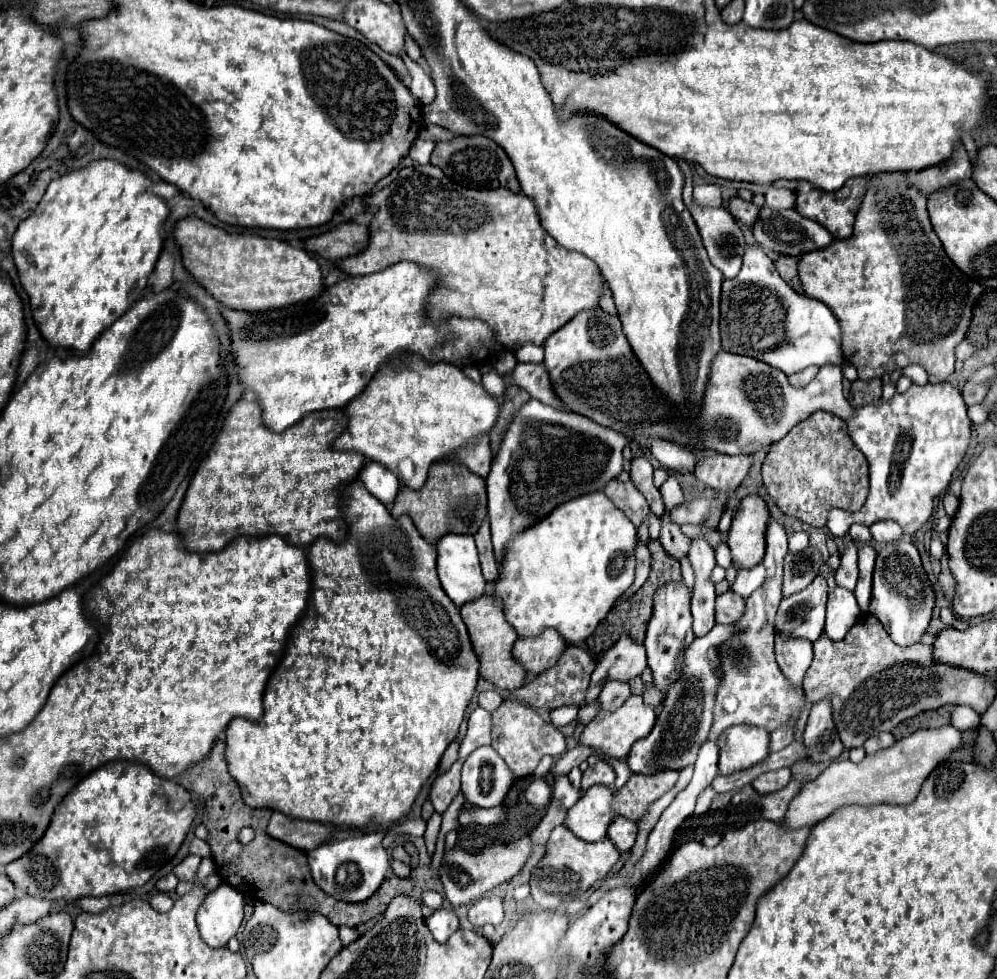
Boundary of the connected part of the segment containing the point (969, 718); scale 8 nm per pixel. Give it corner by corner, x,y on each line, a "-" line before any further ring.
955,707
951,711
951,725
965,731
965,729
977,729
981,725
979,715
971,707

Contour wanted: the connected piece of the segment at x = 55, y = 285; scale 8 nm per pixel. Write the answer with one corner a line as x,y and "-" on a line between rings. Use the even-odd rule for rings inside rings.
99,159
99,161
91,161
87,167
83,169
75,169
71,173
65,173
63,177
55,179
49,187
47,193
43,195
43,201
39,201
35,213
31,213
31,217
27,217
27,221
23,221
23,225
19,225
19,229
13,235
13,259
19,271
19,279
21,285
25,287
25,291
29,293
29,301
31,301
31,309
33,309
33,319
41,331
41,335
55,347
59,349
73,349
73,351
87,351
95,337
107,329
115,319
119,319
133,303
135,299
139,299
143,295
143,291
147,289
147,281
149,275
155,269
155,263
159,259
159,253
163,249
163,237
161,237
161,229
165,219
169,217
169,205
165,203
163,197
153,193
153,181
143,173
143,171
135,171
131,167
127,167
121,161
115,159

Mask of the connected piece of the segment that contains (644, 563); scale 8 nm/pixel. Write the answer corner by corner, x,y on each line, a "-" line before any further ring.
637,543
637,573
635,573
635,585
629,591
625,591
625,595
621,597
621,601
627,601
637,589
641,589
641,585
649,577
649,565
651,565
651,555
649,555
647,545

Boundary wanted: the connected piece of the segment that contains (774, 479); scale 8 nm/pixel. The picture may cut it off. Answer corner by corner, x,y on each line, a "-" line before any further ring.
817,411
809,419
795,425
781,441
775,441
771,445
763,461
763,483
769,497
785,515
791,515
811,527
823,527
827,511
831,507
841,507
849,511
857,511
859,507
863,507
869,493
869,463
849,439
845,421
833,413

